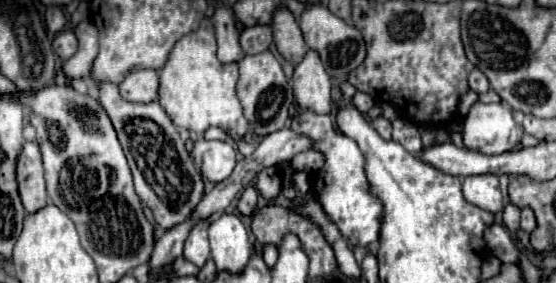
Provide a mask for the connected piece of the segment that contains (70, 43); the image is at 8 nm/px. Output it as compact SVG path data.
M63 30L55 36L53 40L53 52L61 58L61 60L69 60L75 52L77 52L77 38L71 30Z

